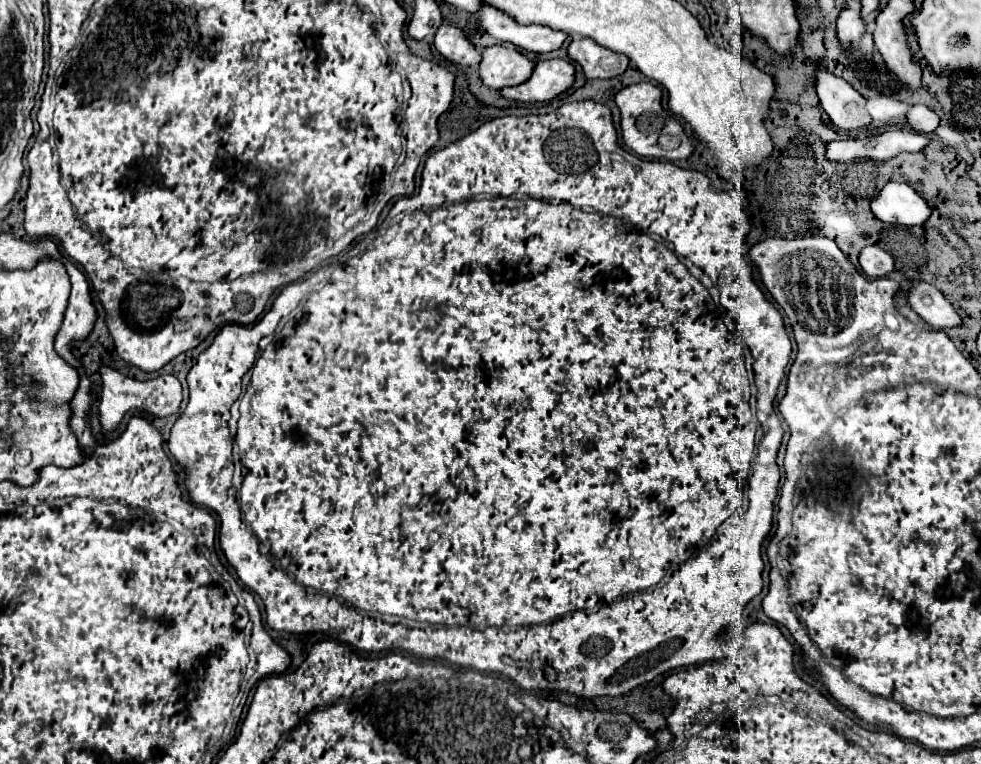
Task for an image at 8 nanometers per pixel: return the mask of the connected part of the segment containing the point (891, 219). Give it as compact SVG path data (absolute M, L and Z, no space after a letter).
M890 181L878 197L872 199L872 213L884 223L914 227L926 223L932 211L908 183Z

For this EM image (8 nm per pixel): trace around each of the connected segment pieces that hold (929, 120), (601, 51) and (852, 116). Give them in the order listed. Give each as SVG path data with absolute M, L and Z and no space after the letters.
M914 105L914 107L910 107L910 111L906 113L906 123L908 123L914 131L928 135L928 133L932 133L932 131L938 127L940 119L938 119L938 115L936 115L934 111L930 111L928 107L924 107L924 105Z
M578 39L568 43L568 57L576 61L588 79L610 79L622 75L628 67L628 57L612 53L592 39Z
M818 71L816 91L824 111L830 117L830 125L840 131L856 131L868 127L872 117L866 109L866 99L844 79L828 71Z

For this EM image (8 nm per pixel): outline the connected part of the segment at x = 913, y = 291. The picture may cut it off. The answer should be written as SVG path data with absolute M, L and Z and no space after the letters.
M912 281L908 289L908 305L934 329L960 325L960 315L944 299L944 295L926 281Z

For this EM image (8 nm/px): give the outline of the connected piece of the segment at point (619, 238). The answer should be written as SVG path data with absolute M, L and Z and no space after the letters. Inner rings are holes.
M574 101L574 103L564 103L564 105L562 105L562 107L558 107L558 109L556 109L556 111L554 111L554 113L548 113L548 115L524 115L524 117L500 117L500 119L492 119L492 121L488 121L488 123L484 123L484 125L480 125L480 127L478 127L478 129L476 129L476 131L472 131L472 133L470 133L470 135L466 135L466 137L462 137L462 139L460 139L460 141L454 141L454 143L450 143L450 145L448 145L448 147L444 147L444 149L440 149L440 151L436 151L436 153L432 153L432 155L430 155L430 157L428 157L428 159L426 159L426 165L424 165L424 171L422 171L422 183L420 183L420 191L418 191L418 193L416 193L416 194L414 194L414 195L412 195L412 197L411 197L411 196L404 196L404 197L402 197L402 198L403 198L403 199L400 199L400 201L396 201L396 203L394 203L394 205L393 205L393 207L392 207L392 208L391 208L391 209L390 209L390 211L389 211L389 214L388 214L388 215L387 215L387 218L386 218L386 219L385 219L385 220L384 220L384 221L383 221L383 223L382 223L382 224L381 224L381 225L380 225L380 226L378 226L378 227L377 227L377 228L376 228L376 229L374 229L374 230L372 230L372 231L371 231L371 232L369 232L369 233L368 233L368 234L366 234L366 235L364 235L364 236L362 236L362 237L361 237L361 239L360 239L360 240L359 240L359 241L358 241L358 243L357 243L357 244L356 244L356 246L355 246L355 247L353 247L353 248L352 248L352 249L350 249L350 250L348 250L348 251L344 251L344 252L342 252L342 253L341 253L341 254L339 254L339 255L338 255L338 256L337 256L337 257L336 257L336 258L334 258L334 259L336 259L336 260L334 260L334 261L333 261L333 262L332 262L332 265L328 265L328 266L326 266L326 267L323 267L323 268L321 268L321 269L319 269L319 270L318 270L318 271L316 271L316 272L315 272L315 273L314 273L314 274L312 274L312 275L311 275L311 276L310 276L310 277L309 277L309 278L308 278L308 280L306 280L306 281L305 281L305 280L304 280L304 281L302 281L302 282L296 282L296 283L293 283L293 284L291 284L291 285L288 285L288 286L286 286L286 287L285 287L285 288L284 288L284 289L282 289L282 291L281 291L281 292L280 292L280 295L278 295L278 297L276 297L276 301L274 301L274 303L273 303L273 305L272 305L272 309L270 309L270 311L268 311L268 313L266 313L266 314L264 314L264 317L262 317L262 319L260 319L260 321L258 321L258 323L254 323L254 325L252 325L252 327L242 327L242 325L224 325L224 327L222 327L222 329L220 329L220 331L218 331L218 333L216 333L216 337L214 337L214 341L212 341L212 345L210 345L210 347L208 347L208 349L204 349L204 351L202 351L202 353L200 353L200 355L198 355L198 359L196 359L196 363L194 363L194 367L192 367L192 369L190 369L190 373L188 373L188 389L190 389L190 399L188 399L188 407L186 407L186 409L184 409L184 413L180 413L180 417L178 417L178 419L176 419L176 423L174 423L174 425L172 425L172 433L170 433L170 441L168 441L168 447L170 447L170 453L172 453L172 455L174 455L174 459L176 459L176 463L178 463L178 465L180 465L180 467L182 467L182 471L184 471L184 475L185 475L185 479L184 479L184 488L185 488L185 490L186 490L186 491L187 491L187 492L188 492L188 497L190 497L190 499L192 499L192 503L196 503L196 505L200 505L200 507L210 507L210 509L214 509L214 511L216 511L216 513L218 513L218 517L220 517L220 523L222 523L222 527L224 527L224 535L220 535L220 547L222 547L222 551L224 551L224 555L226 555L226 559L228 559L228 563L230 563L230 565L232 565L232 567L234 567L234 571L236 571L236 575L238 575L238 577L240 577L240 581L242 581L242 583L244 583L244 585L246 585L246 587L248 587L248 589L252 589L252 591L254 591L254 593L256 593L256 595L258 595L258 597L262 597L262 601L264 601L264 609L266 609L266 623L268 623L268 625L270 625L270 627L272 627L272 629L276 629L276 631L286 631L286 633L322 633L322 635L326 635L326 637L330 637L330 639L336 639L336 641L340 641L340 643L346 643L346 645L352 645L352 647L354 647L354 649L358 649L358 651L366 651L366 653L382 653L382 651L396 651L396 649L400 649L400 651L404 651L404 653L408 653L408 655L412 655L412 657L418 657L418 659L428 659L428 661L436 661L436 659L440 659L440 661L448 661L448 663L454 663L454 665L458 665L458 667L466 667L466 669L476 669L476 671L484 671L484 673L498 673L498 675L504 675L504 677L508 677L508 679L512 679L512 681L514 681L514 683L518 683L518 685L520 685L520 687L522 687L522 689L550 689L550 691L564 691L564 693L570 693L570 695L576 695L576 697L618 697L618 695L622 695L622 693L628 693L628 691L630 691L630 689L634 689L634 687L638 687L638 685L640 685L640 683L646 683L646 681L652 681L652 679L654 679L654 677L658 677L658 675L662 675L662 673L666 673L666 671L670 671L670 669L676 669L676 667L686 667L686 665L696 665L696 663L704 663L704 661L708 661L708 659L720 659L720 657L724 657L724 655L726 655L726 649L724 649L724 647L722 647L722 643L720 643L720 641L718 641L718 637L716 637L716 635L718 635L718 633L720 633L720 631L722 631L722 629L724 629L724 627L726 627L726 625L728 625L728 623L730 623L730 621L740 621L740 619L739 619L739 618L738 618L738 617L740 617L740 618L741 618L741 621L742 621L742 609L744 609L744 607L746 607L746 605L748 605L748 601L750 601L750 599L752 599L752 597L756 597L756 595L758 595L758 593L760 593L760 591L762 591L762 569L764 569L764 561L762 561L762 543L764 543L764 539L766 539L766 537L768 537L768 533L770 533L770 527L772 527L772 515L774 515L774 499L776 499L776 493L778 493L778 481L780 481L780 473L778 473L778 465L776 465L776 453L778 453L778 447L780 447L780 441L782 441L782 427L780 427L780 421L778 421L778 417L776 417L776 413L774 413L774 399L776 399L776 393L778 393L778 385L780 385L780 381L782 381L782 379L784 379L784 369L786 369L786 365L788 365L788 361L790 361L790 351L792 351L792 343L790 343L790 337L788 337L788 333L786 333L786 327L784 327L784 321L782 321L782 315L780 315L780 313L778 313L778 309L776 309L776 307L774 307L774 305L772 305L772 303L770 303L770 301L768 301L768 299L766 299L766 297L764 297L764 293L762 293L762 291L760 291L760 289L758 289L758 287L756 287L756 283L754 283L754 281L752 281L752 277L750 277L750 263L748 263L748 257L746 257L746 251L748 251L748 247L746 247L746 241L744 241L744 235L746 235L746 233L748 233L748 229L750 229L750 227L748 227L748 219L746 219L746 215L744 215L744 208L743 208L743 207L744 207L744 199L742 199L742 189L740 189L740 188L736 188L736 187L735 187L735 186L733 186L733 184L731 184L731 183L730 183L730 182L725 182L725 181L724 181L724 182L723 182L723 181L720 181L720 178L715 178L715 182L714 182L714 181L713 181L713 180L712 180L712 179L710 179L710 178L709 178L709 177L708 177L708 176L707 176L707 175L706 175L706 174L704 174L704 173L702 173L702 172L699 172L699 171L690 171L690 169L680 169L680 167L676 167L676 165L672 165L672 163L670 163L670 161L646 161L646 159L640 159L640 157L636 157L636 155L632 155L632 153L628 153L628 151L624 151L624 149L622 149L622 147L620 147L620 145L618 145L618 141L616 141L616 129L614 129L614 125L612 125L612 115L610 115L610 109L608 109L608 107L604 107L604 105L600 105L600 103L596 103L596 101ZM648 233L656 233L656 235L660 235L660 237L662 237L662 239L664 239L664 241L668 241L668 239L670 239L670 243L672 243L672 245L674 245L674 251L670 251L670 249L668 249L668 247L666 247L666 245L664 245L664 243L662 243L662 241L656 241L656 239L652 239L652 235L648 235ZM674 253L676 253L676 255L678 255L678 257L684 257L684 259L690 259L690 261L692 261L692 263L694 263L694 265L698 265L698 267L700 267L700 269L702 269L702 271L704 271L704 273L706 273L706 275L710 275L710 279L712 279L712 281L714 281L714 283L716 283L716 285L717 285L717 287L718 287L718 290L719 290L719 292L720 292L720 305L721 305L721 306L722 306L722 308L724 308L724 309L725 309L725 310L726 310L726 311L725 311L725 312L726 312L726 314L727 314L727 315L728 315L728 316L729 316L729 317L731 317L731 318L732 318L732 320L733 320L733 321L734 321L734 324L735 324L735 330L736 330L736 332L737 332L737 333L738 333L738 334L733 334L733 335L732 335L732 333L730 333L730 331L728 331L728 327L726 327L726 325L724 325L724 321L722 321L722 319L720 319L720 313L718 313L718 309L716 309L716 305L714 305L714 301L712 301L712 297L710 297L710 293L708 293L708 291L706 291L706 289L704 289L704 285L702 285L702 283L700 283L700 281L698 281L698 279L694 279L694 277L692 277L692 275L690 275L690 273L688 273L688 271L686 271L686 267L684 267L684 265L682 265L682 263L680 263L680 261L678 261L678 257L676 257L676 255L674 255ZM297 307L298 307L298 311L296 311L296 313L294 313L294 317L292 317L292 319L290 319L290 321L288 321L288 323L286 323L286 325L284 325L284 327L282 327L282 331L280 331L280 333L278 333L278 335L276 335L276 341L272 341L272 343L270 343L270 345L268 345L268 347L266 347L266 349L264 349L264 351L262 351L262 355L260 355L260 357L258 357L258 361L256 361L256 363L254 363L254 359L256 359L256 353L258 353L258 341L260 341L260 339L262 339L262 337L266 337L266 335L270 335L270 333L274 333L274 329L276 329L276 325L278 325L278 321L280 321L280 319L282 319L282 318L283 318L283 317L285 317L285 316L286 316L286 315L288 315L288 314L290 314L290 313L291 313L291 312L292 312L292 311L293 311L293 310L294 310L294 309L296 309L296 308L297 308ZM328 329L332 329L332 333L336 333L336 349L344 349L344 357L348 357L348 373L352 373L352 377L324 377L324 369L320 369L320 361L316 361L316 357L320 357L320 353L322 353L322 351L324 351L324 349L328 349L328 347L330 347L330 337L326 337L326 335L328 335ZM741 342L742 342L742 343L746 343L746 345L747 345L747 346L746 346L746 348L745 348L745 347L744 347L744 348L742 348L742 346L741 346L741 345L742 345L742 344L740 344L740 343L741 343ZM252 363L254 363L254 369L252 369L252 379L250 379L250 385L248 385L248 389L246 389L246 393L244 393L244 397L242 397L242 401L240 401L240 419L238 419L238 435L236 435L236 437L238 437L238 449L240 449L240 463L242 463L242 467L244 467L244 469L246 469L246 473L244 473L244 479L242 479L242 487L240 487L240 509L236 509L236 491L234 491L234 495L232 495L232 475L234 475L234 461L232 461L232 437L230 437L230 431L228 431L228 419L230 419L230 407L232 407L232 403L234 403L234 401L236 401L236 399L238 399L238 395L240 395L240 381L242 381L242 375L244 375L244 373L246 373L246 371L248 371L248 369L250 369L250 367L252 367ZM720 381L724 381L724 413L720 413L720 409L716 409L716 405L712 405L712 401L708 401L708 393L720 393L720 389L716 389L716 385L720 385ZM752 455L754 455L754 471L752 471L752 479L750 479L750 481L748 481L748 475L750 475L750 461L752 461ZM746 485L748 485L748 497L750 497L750 507L748 507L748 511L746 511L746 513L744 513L744 514L740 514L740 517L730 517L730 515L732 515L732 513L736 513L736 511L738 511L738 509L740 509L740 507L742 507L742 503L744 503L744 491L746 491ZM240 511L242 511L242 513L244 513L244 519L246 519L246 521L248 521L248 525L250 525L250 527L252 527L252 529L254 529L254 535L256 535L256 537L258 537L258 539L260 539L260 543L262 543L262 545L264 545L264 547L266 547L266 549L268 549L268 556L266 556L266 555L263 555L263 554L261 554L261 553L260 553L260 549L256 549L256 537L252 537L252 531L250 531L250 529L248 529L248 525L246 525L246 521L244 521L244 519L242 519L242 517L240 517ZM542 663L548 663L548 665L552 665L552 667L554 667L554 669L556 669L556 671L558 671L558 677L556 677L556 683L550 683L550 681L548 681L548 675L544 675L544 667L540 667L540 665L542 665Z

